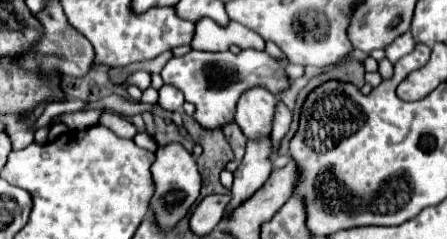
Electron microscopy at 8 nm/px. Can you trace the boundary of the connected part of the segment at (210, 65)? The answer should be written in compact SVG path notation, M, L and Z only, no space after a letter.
M192 50L184 56L172 58L162 70L164 84L178 88L186 102L196 106L194 120L206 130L218 130L230 122L234 122L236 102L238 98L256 86L266 88L274 96L280 96L290 88L290 78L284 72L284 64L276 58L268 56L264 50L242 50L240 54L228 52L200 52Z

